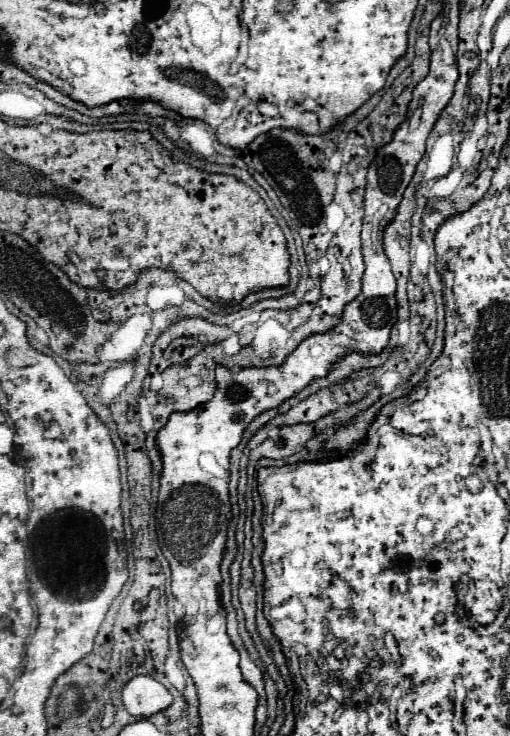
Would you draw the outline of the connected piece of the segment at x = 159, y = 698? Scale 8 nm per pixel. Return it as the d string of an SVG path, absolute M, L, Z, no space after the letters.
M134 676L122 688L122 702L128 714L136 718L148 718L166 710L172 704L172 694L152 676Z

